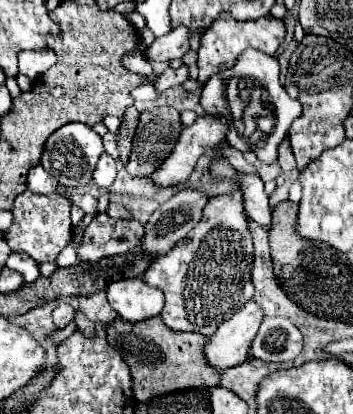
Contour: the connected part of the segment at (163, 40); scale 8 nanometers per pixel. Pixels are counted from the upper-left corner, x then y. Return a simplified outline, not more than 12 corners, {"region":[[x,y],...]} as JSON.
{"region":[[185,27],[157,37],[145,47],[147,61],[171,61],[189,51]]}

